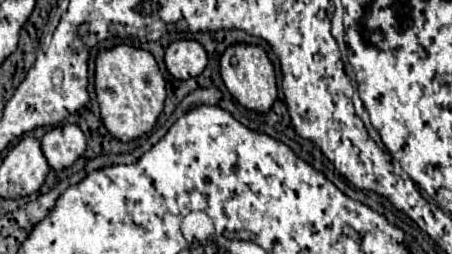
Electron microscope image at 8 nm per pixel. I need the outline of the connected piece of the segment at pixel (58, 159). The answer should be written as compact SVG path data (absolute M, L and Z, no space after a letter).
M62 124L48 130L42 140L42 152L54 170L72 166L86 150L86 136L76 124Z

